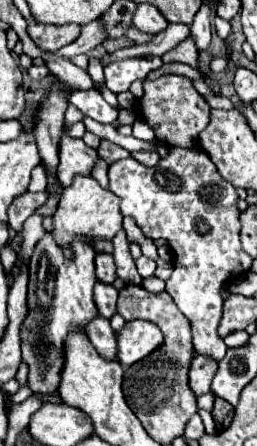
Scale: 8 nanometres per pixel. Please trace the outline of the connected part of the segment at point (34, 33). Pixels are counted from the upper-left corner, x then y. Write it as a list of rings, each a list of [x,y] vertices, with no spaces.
[[[30,24],[28,36],[36,42],[38,48],[56,52],[64,44],[74,42],[80,36],[78,24],[64,24],[64,26],[48,26],[48,24]]]

